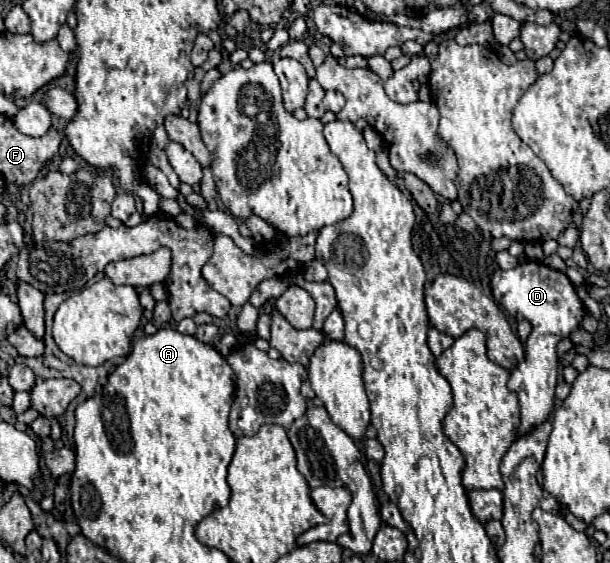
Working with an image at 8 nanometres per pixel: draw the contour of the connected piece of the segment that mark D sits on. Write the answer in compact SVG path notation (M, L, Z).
M539 261L521 263L509 271L497 269L491 277L491 291L495 301L511 317L515 317L517 321L525 319L531 323L531 335L525 341L525 357L509 369L511 379L507 383L507 387L519 395L521 403L521 425L517 429L519 437L549 417L553 409L549 379L557 379L559 375L557 343L561 339L567 339L575 329L581 327L587 309L581 297L577 295L571 279L565 273L551 269Z

